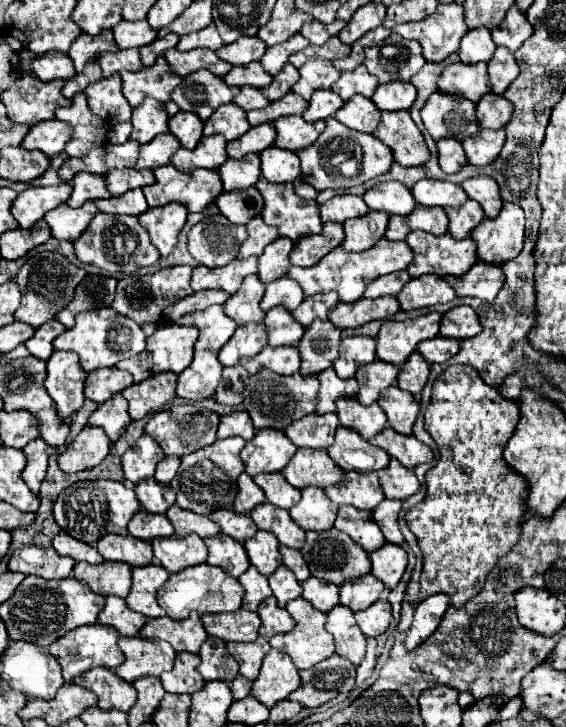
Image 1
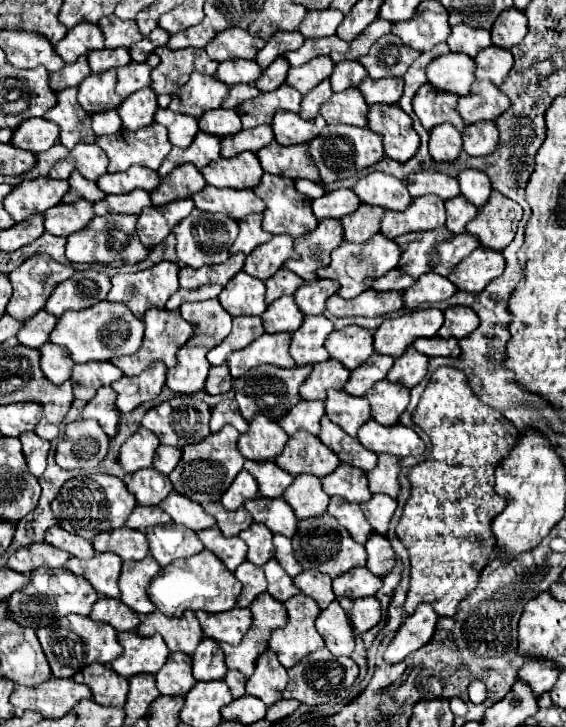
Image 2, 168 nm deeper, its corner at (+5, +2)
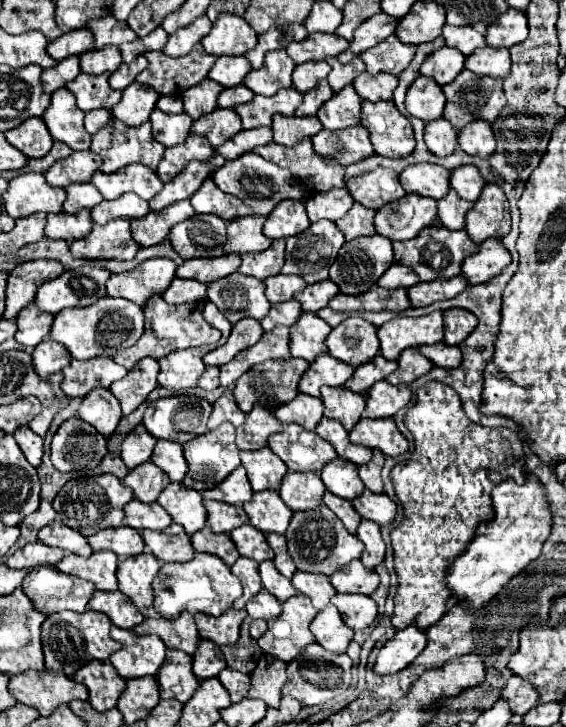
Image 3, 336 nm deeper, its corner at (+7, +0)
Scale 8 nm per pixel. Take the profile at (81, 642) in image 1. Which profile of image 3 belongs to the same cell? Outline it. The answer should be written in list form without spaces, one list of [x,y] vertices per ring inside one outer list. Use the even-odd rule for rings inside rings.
[[[70,610],[50,614],[42,624],[42,650],[46,658],[46,670],[72,676],[78,668],[82,668],[90,660],[100,662],[108,660],[120,648],[120,644],[112,640],[110,628],[112,628],[110,618],[94,610],[86,610],[82,614]]]

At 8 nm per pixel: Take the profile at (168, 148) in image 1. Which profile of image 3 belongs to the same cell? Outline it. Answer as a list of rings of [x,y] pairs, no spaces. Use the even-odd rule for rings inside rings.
[[[114,118],[100,132],[96,132],[92,136],[90,150],[96,152],[104,160],[100,172],[106,172],[106,174],[112,174],[112,172],[116,172],[116,170],[120,170],[120,168],[124,168],[124,166],[128,166],[132,162],[140,162],[140,164],[148,166],[150,170],[156,170],[162,156],[164,156],[164,152],[166,152],[166,148],[158,140],[154,140],[150,122],[144,122],[144,124],[136,126],[136,128],[130,128],[130,126],[122,124],[120,120],[114,120]]]

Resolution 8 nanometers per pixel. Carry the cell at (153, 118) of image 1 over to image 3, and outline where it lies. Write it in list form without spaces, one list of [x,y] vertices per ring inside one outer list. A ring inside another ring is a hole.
[[[134,82],[122,90],[122,100],[112,108],[112,116],[128,126],[140,126],[150,118],[156,100],[158,94],[152,88],[142,88],[142,84]]]

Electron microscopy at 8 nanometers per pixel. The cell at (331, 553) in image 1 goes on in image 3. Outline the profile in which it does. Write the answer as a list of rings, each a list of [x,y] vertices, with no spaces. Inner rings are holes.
[[[324,504],[310,512],[294,512],[290,528],[286,530],[286,540],[288,554],[292,556],[298,570],[320,572],[326,576],[332,576],[338,568],[350,564],[352,560],[358,560],[364,552],[364,544],[356,536],[346,532],[336,514]]]

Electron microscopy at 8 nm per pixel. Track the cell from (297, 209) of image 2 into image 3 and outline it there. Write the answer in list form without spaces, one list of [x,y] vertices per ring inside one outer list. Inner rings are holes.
[[[282,200],[266,218],[264,234],[272,240],[288,238],[294,234],[300,234],[310,226],[310,220],[306,216],[304,202],[300,200]]]

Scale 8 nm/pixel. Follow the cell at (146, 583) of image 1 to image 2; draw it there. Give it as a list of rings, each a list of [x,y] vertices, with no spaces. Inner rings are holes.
[[[146,556],[140,562],[124,562],[120,572],[120,600],[138,614],[154,612],[156,606],[152,606],[146,588],[158,570],[160,564],[152,556]]]

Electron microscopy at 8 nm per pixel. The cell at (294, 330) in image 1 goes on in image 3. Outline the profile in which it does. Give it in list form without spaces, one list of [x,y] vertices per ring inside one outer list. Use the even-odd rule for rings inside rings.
[[[286,300],[280,304],[274,304],[268,312],[268,318],[274,324],[282,324],[282,326],[292,326],[302,314],[302,308],[298,304],[298,300]]]

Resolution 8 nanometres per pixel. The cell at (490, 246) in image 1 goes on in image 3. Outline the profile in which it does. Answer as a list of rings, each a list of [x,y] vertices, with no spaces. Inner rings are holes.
[[[486,184],[474,208],[466,214],[466,232],[476,242],[482,244],[488,238],[502,240],[510,232],[510,208],[508,198],[502,188]]]

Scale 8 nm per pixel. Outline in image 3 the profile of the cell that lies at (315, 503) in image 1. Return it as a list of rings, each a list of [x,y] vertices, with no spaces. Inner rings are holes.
[[[288,472],[280,488],[282,500],[294,512],[304,512],[304,510],[322,506],[324,492],[326,488],[324,488],[322,478],[314,476],[312,472],[306,472],[306,476],[302,476],[300,472]]]

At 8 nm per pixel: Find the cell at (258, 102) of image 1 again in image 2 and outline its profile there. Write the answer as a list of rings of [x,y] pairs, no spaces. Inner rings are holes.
[[[236,84],[236,86],[230,86],[230,92],[228,96],[224,98],[222,102],[222,108],[236,108],[240,102],[248,100],[248,98],[254,98],[258,96],[260,92],[256,90],[254,84]]]

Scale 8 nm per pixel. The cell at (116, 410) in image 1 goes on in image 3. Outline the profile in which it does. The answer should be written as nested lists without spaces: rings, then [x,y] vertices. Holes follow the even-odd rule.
[[[94,388],[90,394],[84,396],[78,416],[92,424],[102,436],[110,438],[116,432],[116,426],[122,418],[120,404],[116,396],[106,388]]]

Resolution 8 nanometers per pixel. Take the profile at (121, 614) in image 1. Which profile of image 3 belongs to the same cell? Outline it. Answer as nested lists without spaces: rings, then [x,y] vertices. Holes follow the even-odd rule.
[[[94,592],[90,604],[90,610],[96,612],[104,612],[114,626],[118,628],[134,628],[136,624],[140,624],[144,620],[144,616],[130,604],[130,600],[126,600],[126,596],[122,596],[122,592]]]

